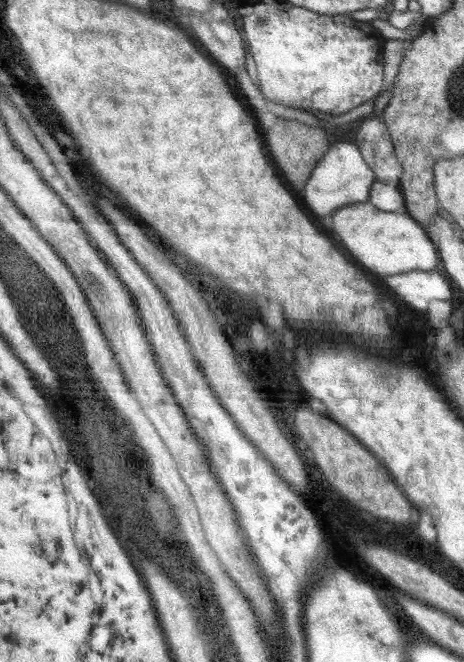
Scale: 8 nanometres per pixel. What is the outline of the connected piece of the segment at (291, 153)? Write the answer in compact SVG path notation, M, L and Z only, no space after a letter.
M281 117L276 118L274 124L270 126L267 143L270 147L270 154L274 157L274 162L282 169L286 180L290 184L294 184L298 190L305 187L314 168L330 148L328 134L322 128L314 128L314 126Z

